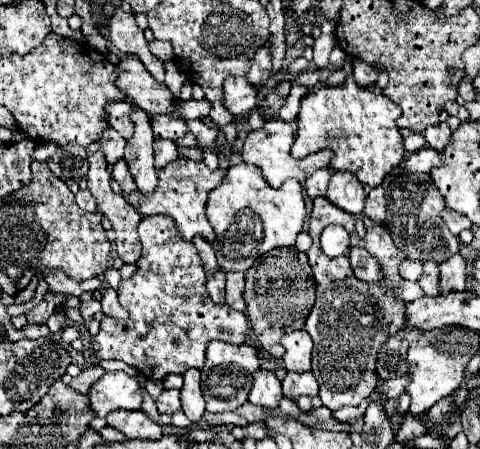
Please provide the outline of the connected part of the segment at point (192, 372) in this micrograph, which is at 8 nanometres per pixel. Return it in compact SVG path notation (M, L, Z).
M189 369L185 371L185 383L181 389L181 409L183 413L189 417L191 423L199 425L201 417L205 413L205 399L201 395L201 381L199 381L199 371L197 369Z

